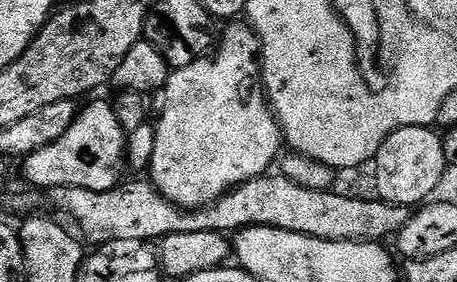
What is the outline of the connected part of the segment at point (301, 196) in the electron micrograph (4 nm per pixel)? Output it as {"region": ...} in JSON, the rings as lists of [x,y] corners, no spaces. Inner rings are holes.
{"region":[[[266,175],[251,179],[235,187],[231,192],[224,193],[218,201],[204,205],[201,209],[180,209],[178,205],[168,201],[148,179],[126,180],[111,191],[87,191],[83,187],[55,189],[52,190],[51,197],[63,212],[69,213],[70,219],[68,220],[75,226],[76,232],[86,242],[89,240],[93,247],[115,243],[116,240],[129,239],[157,243],[162,237],[183,231],[215,231],[233,235],[251,227],[271,227],[328,241],[376,241],[381,243],[386,240],[384,237],[396,238],[397,232],[408,223],[411,216],[411,209],[407,206],[389,205],[378,199],[368,201],[365,197],[344,197],[341,193],[328,193],[325,189],[308,189],[307,186],[300,185],[299,182],[292,181],[289,177],[273,176]]]}

